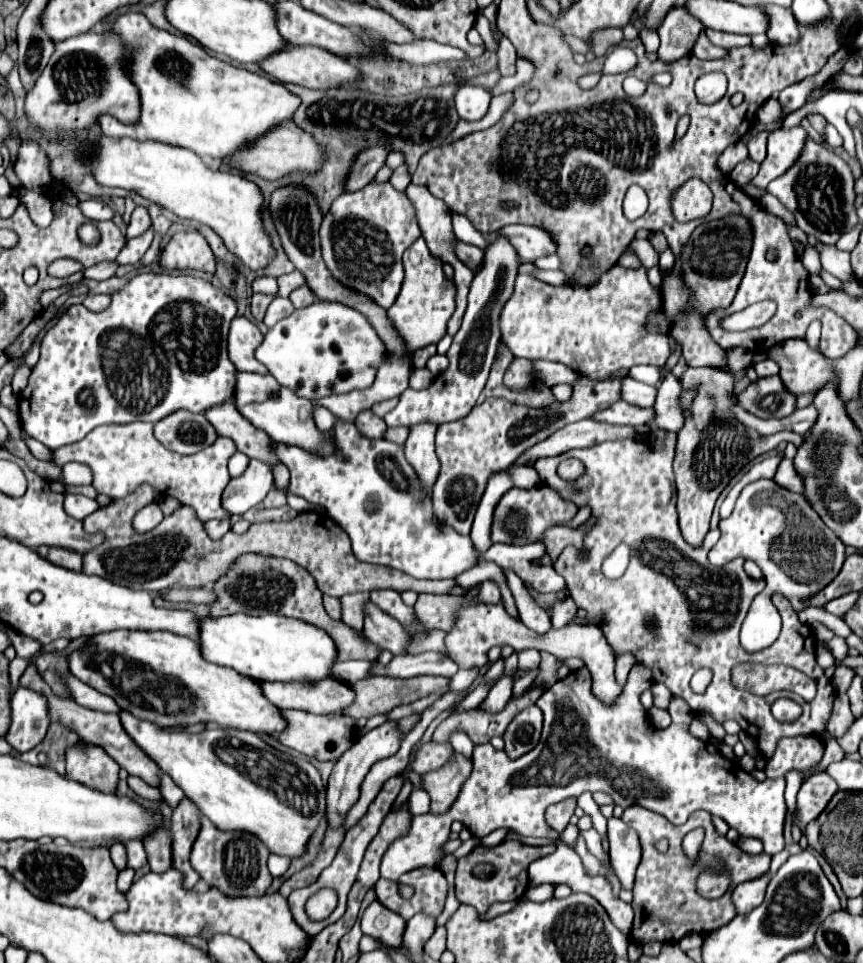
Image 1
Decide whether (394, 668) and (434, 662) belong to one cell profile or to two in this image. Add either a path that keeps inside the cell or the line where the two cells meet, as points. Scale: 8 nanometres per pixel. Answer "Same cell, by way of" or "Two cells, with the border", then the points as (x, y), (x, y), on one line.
Same cell, by way of (415, 668)

